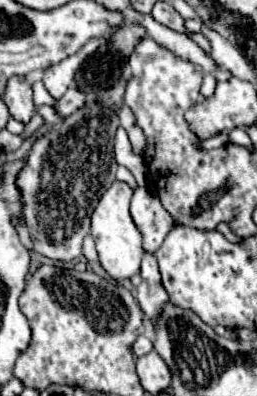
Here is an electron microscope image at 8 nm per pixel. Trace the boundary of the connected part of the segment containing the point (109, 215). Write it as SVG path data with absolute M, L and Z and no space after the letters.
M113 182L107 188L107 192L101 196L101 200L91 216L91 236L95 238L95 244L97 244L99 262L107 270L107 274L115 280L131 278L133 274L137 274L139 264L141 264L141 256L145 252L141 246L143 236L137 230L137 226L133 224L133 218L129 212L133 192L135 190L127 182Z

